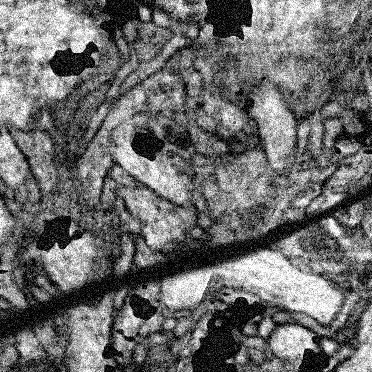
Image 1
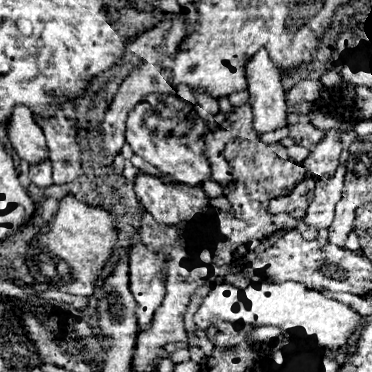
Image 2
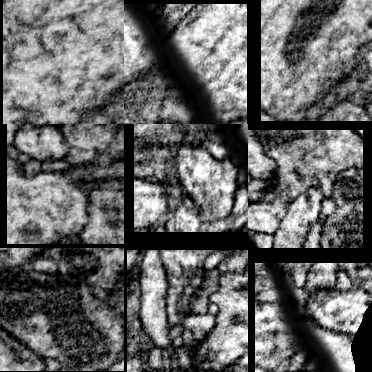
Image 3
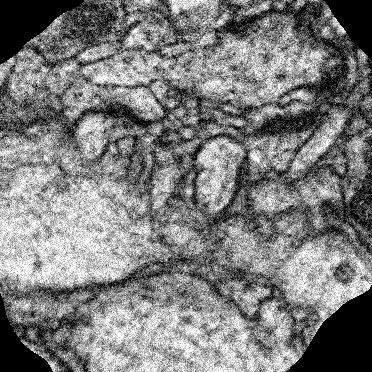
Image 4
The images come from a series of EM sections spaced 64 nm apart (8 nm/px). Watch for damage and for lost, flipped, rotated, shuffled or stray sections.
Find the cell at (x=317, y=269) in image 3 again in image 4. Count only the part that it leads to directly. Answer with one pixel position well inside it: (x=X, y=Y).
(x=150, y=34)

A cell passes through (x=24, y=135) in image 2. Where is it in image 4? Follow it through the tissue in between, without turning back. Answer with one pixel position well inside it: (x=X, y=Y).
(x=274, y=314)

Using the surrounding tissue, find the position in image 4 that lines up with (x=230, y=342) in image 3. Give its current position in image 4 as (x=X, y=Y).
(x=303, y=63)

